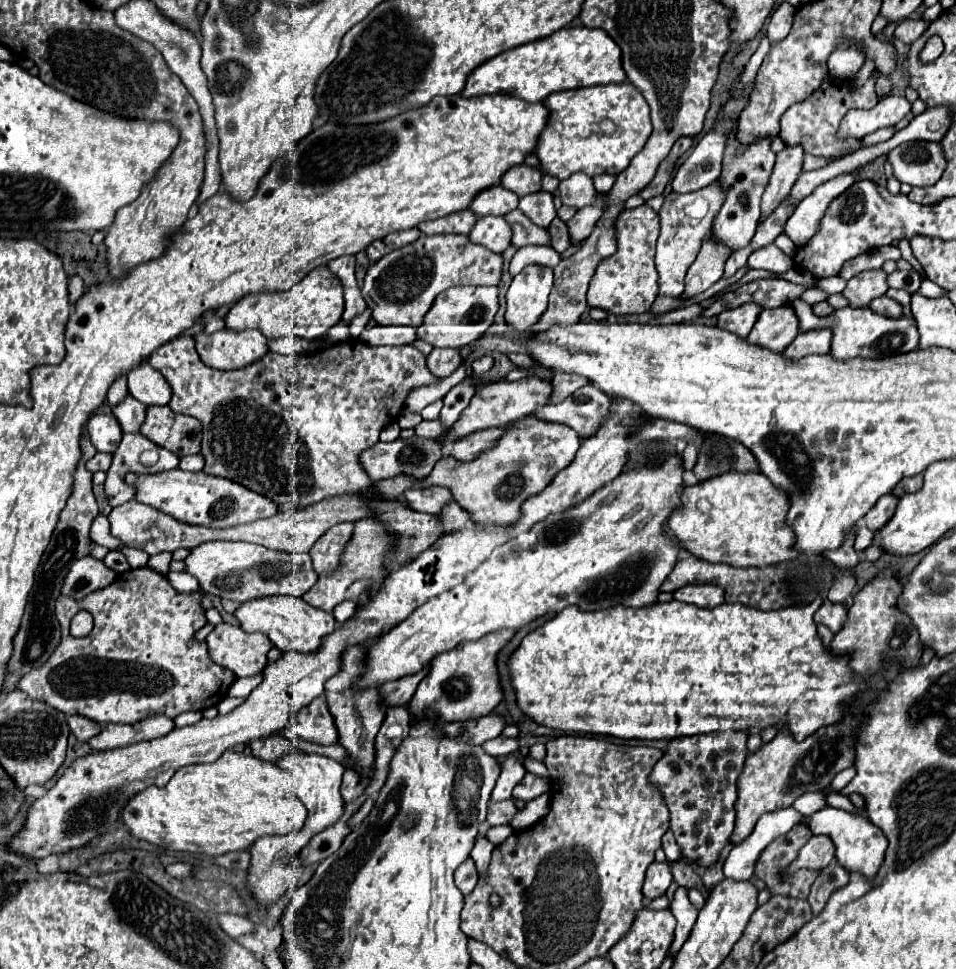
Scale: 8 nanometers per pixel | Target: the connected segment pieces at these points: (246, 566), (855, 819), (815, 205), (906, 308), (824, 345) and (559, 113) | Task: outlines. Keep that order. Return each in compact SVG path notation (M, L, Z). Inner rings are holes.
M207 542L193 548L185 560L187 572L193 574L205 594L249 602L267 596L295 596L301 598L315 582L317 572L313 570L309 554L289 554L269 550L249 542Z
M823 808L815 814L811 814L811 834L831 836L831 840L837 848L837 852L835 852L837 862L851 872L859 870L865 876L873 876L877 872L877 868L883 864L883 856L887 850L887 838L865 816L837 810L837 808Z
M841 174L813 190L791 214L785 224L785 234L793 240L795 246L805 246L819 230L819 222L825 216L829 204L841 196L855 182L853 174Z
M889 288L886 292L886 296L899 302L903 307L903 315L908 318L913 318L910 309L911 295L903 289Z
M817 328L811 332L801 332L785 350L785 356L799 360L807 354L829 354L831 350L831 330Z
M627 80L621 84L555 92L543 104L551 114L547 128L539 136L535 154L541 160L543 172L557 176L559 180L565 180L575 172L583 172L591 178L597 174L617 176L629 166L631 158L643 150L653 130L649 104L645 102L639 88ZM601 120L611 120L615 130L611 134L603 134L599 130Z

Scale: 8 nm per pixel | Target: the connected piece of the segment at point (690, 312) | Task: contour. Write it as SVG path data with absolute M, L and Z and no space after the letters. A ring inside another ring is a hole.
M689 304L685 308L677 308L677 310L671 310L671 312L661 314L655 320L649 320L649 324L679 324L679 322L691 322L701 312L703 312L703 308L699 304Z

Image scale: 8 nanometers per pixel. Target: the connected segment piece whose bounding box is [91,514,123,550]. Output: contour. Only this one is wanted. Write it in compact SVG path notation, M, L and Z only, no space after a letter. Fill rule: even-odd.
M97 516L93 526L91 526L91 540L109 548L109 550L121 550L123 548L123 542L119 542L115 536L111 536L109 532L109 520L105 516Z

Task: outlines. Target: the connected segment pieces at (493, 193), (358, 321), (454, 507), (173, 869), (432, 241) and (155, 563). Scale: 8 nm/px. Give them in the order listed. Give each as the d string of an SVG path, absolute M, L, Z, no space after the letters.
M493 186L489 190L483 190L479 196L475 196L475 200L471 202L471 210L477 216L505 216L511 210L517 208L519 196L503 186Z
M367 308L363 313L357 315L349 324L350 339L358 339L359 334L366 328L371 316L371 310Z
M449 502L443 506L443 510L439 512L437 516L441 520L441 528L443 532L441 534L451 534L451 532L459 532L467 526L469 522L469 514L463 512L463 508L457 504L457 502Z
M175 862L175 864L169 864L167 868L165 868L173 878L187 878L187 876L191 876L191 866L189 864L183 864L183 862Z
M465 234L421 236L411 246L393 250L377 260L365 276L363 298L381 326L421 326L437 294L451 286L497 286L503 272L501 254L473 244Z
M162 552L155 556L151 556L148 560L147 565L156 572L166 575L169 572L169 564L171 560L172 553Z

